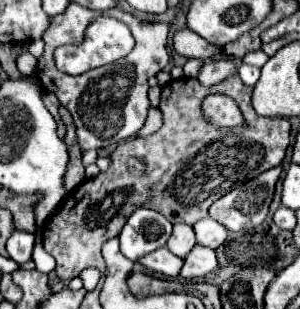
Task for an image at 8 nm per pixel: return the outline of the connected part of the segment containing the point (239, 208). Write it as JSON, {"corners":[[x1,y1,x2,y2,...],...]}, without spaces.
{"corners":[[281,166,259,174,257,178,245,182,241,188,231,190,211,204,209,216,233,232,259,226,269,212,279,174]]}

